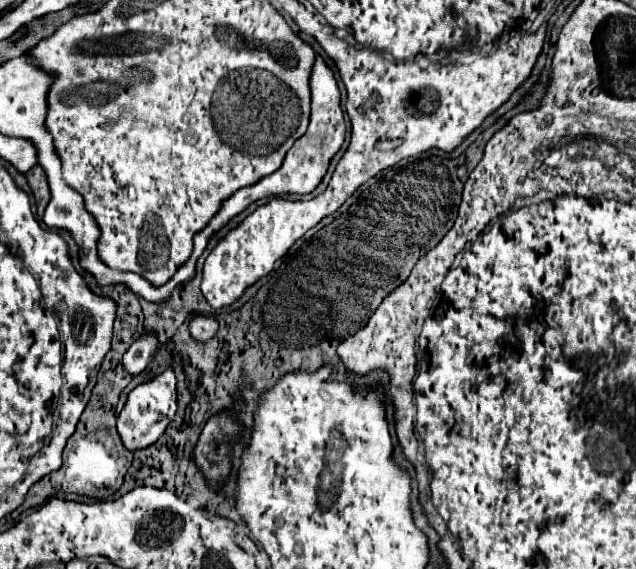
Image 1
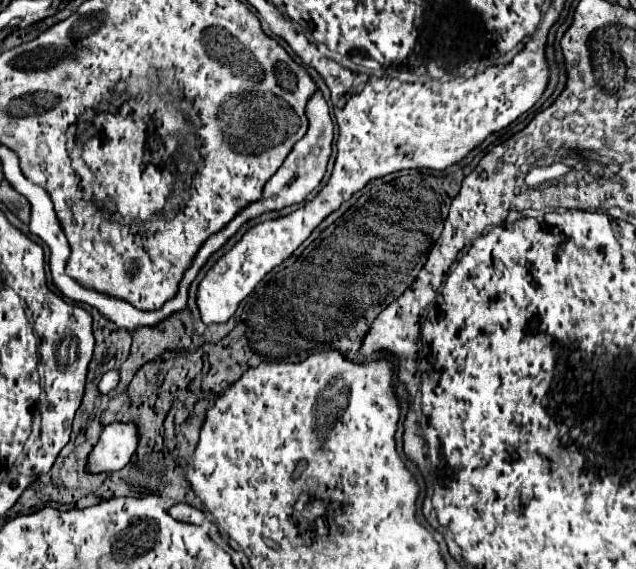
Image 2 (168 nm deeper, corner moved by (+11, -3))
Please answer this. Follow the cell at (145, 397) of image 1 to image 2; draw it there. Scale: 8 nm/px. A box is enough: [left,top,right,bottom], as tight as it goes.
[88,423,138,473]

